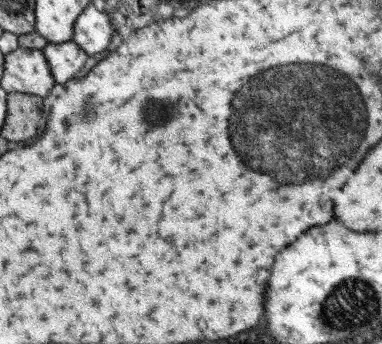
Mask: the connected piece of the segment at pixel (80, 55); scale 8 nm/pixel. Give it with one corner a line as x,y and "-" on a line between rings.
72,40
66,43
49,43
43,47
42,52
50,64
50,72
56,83
64,84
78,73
83,71
84,63
89,55

